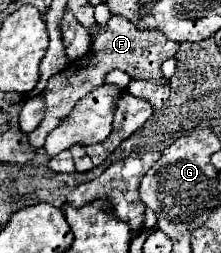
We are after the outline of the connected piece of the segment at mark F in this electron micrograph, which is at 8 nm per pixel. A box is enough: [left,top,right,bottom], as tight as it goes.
[28,16,180,148]

